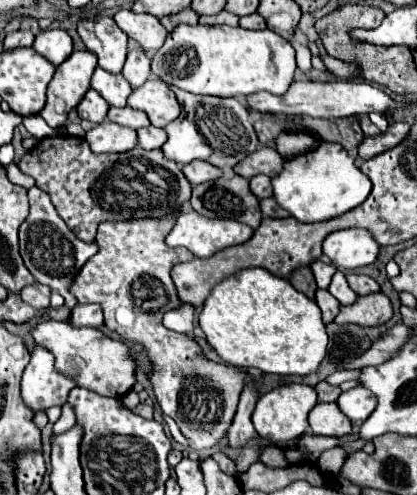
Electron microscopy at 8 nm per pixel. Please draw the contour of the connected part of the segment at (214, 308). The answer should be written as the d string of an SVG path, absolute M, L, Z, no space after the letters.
M242 269L220 281L204 301L204 309L200 313L200 329L224 363L236 367L256 367L264 373L276 375L314 373L320 367L328 345L326 327L322 323L322 313L318 305L296 291L286 279L274 277L266 269Z

